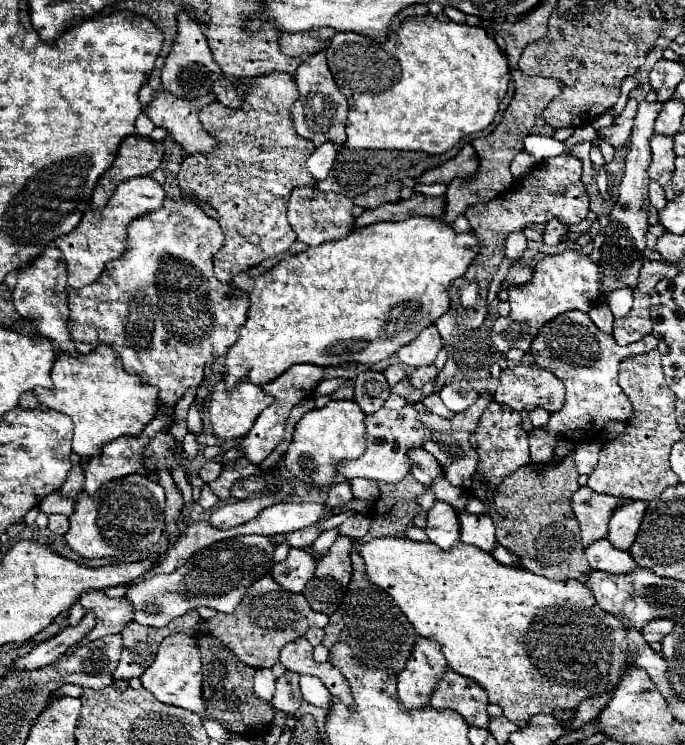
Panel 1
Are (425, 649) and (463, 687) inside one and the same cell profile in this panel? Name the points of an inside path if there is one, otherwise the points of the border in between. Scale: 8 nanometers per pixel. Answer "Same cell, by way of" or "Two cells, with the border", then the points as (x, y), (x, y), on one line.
Two cells, with the border (429, 706), (429, 698), (431, 697), (433, 688), (435, 688), (437, 682), (442, 678), (442, 675), (444, 675), (445, 670), (448, 668)

